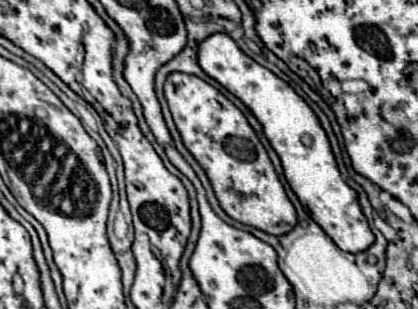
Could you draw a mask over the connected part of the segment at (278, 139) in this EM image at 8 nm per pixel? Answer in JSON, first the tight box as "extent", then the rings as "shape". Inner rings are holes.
{"extent":[197,33,375,253],"shape":[[[213,33],[203,43],[199,43],[197,61],[209,77],[219,81],[257,117],[265,137],[281,159],[287,183],[291,185],[301,205],[309,211],[311,219],[319,223],[319,227],[335,241],[339,249],[349,253],[365,251],[375,241],[375,237],[359,207],[357,193],[341,179],[327,135],[319,125],[313,109],[283,79],[247,57],[227,33]],[[303,135],[311,135],[313,143],[309,147],[303,145]]]}

